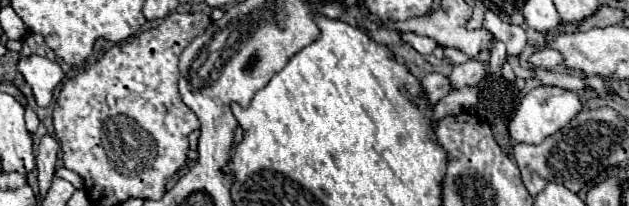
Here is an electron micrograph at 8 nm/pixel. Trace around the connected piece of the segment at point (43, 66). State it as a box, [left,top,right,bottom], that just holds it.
[16,54,64,108]

